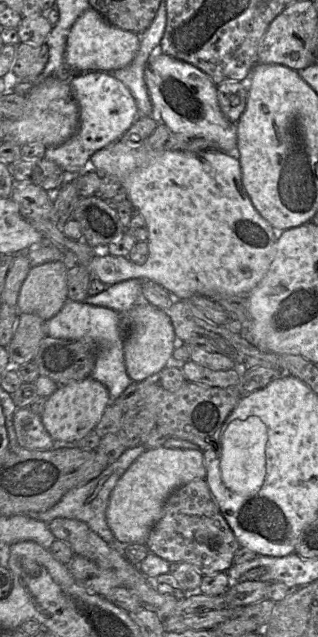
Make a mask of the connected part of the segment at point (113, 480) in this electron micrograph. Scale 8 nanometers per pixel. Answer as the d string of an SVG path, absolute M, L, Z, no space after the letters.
M145 446L126 449L126 451L114 463L107 466L99 476L82 486L69 490L52 508L45 512L29 514L27 516L45 523L49 523L55 518L79 520L85 522L88 527L106 543L113 546L119 546L107 523L107 507L109 505L111 493L113 492L117 482L127 471L127 469L135 462L135 460L146 450Z

